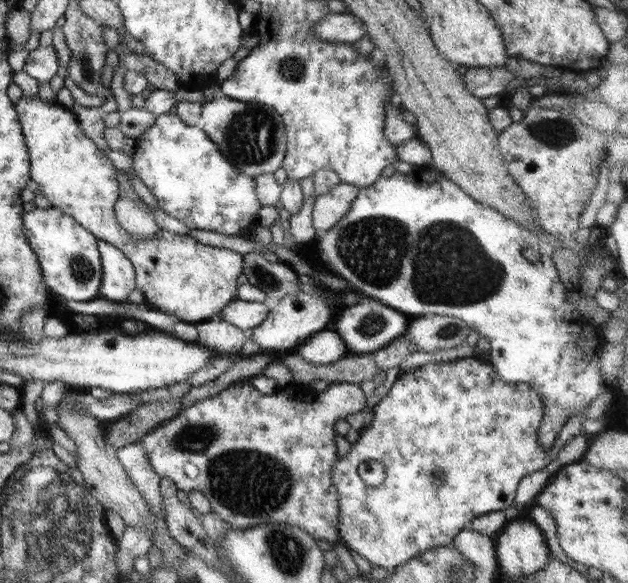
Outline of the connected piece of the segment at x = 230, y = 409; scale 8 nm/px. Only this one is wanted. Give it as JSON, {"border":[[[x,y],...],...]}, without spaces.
{"border":[[[247,381],[243,383],[232,384],[229,388],[222,389],[215,396],[203,399],[193,403],[189,408],[180,411],[172,420],[163,423],[153,431],[141,437],[137,444],[143,446],[147,460],[149,460],[154,472],[162,478],[169,478],[176,486],[177,490],[189,494],[191,490],[197,490],[207,497],[212,511],[216,512],[225,522],[231,525],[232,529],[249,529],[265,523],[284,522],[293,526],[302,528],[307,534],[313,538],[326,540],[330,544],[340,543],[338,531],[339,522],[339,501],[337,490],[331,482],[331,470],[333,465],[337,463],[337,448],[335,443],[335,423],[338,420],[346,420],[347,416],[363,411],[366,408],[367,396],[362,390],[362,386],[351,384],[350,382],[331,383],[323,392],[318,393],[317,397],[311,400],[301,400],[301,398],[291,398],[282,389],[273,394],[263,394],[254,388]]]}

